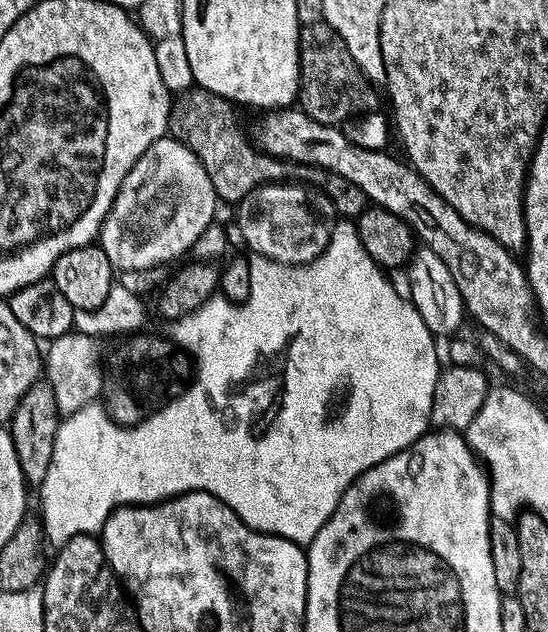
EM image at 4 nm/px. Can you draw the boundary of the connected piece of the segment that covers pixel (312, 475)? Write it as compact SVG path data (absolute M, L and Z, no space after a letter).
M352 220L337 221L332 229L328 246L313 262L301 266L287 266L269 258L253 257L250 261L250 294L244 302L232 302L223 296L214 296L202 308L190 316L179 319L171 337L181 351L194 359L194 377L180 397L161 405L149 418L137 426L119 426L104 410L103 405L83 406L78 412L67 415L61 421L54 440L54 460L50 460L50 472L38 487L40 494L39 517L44 524L44 537L53 547L59 548L79 534L99 535L104 521L117 506L138 506L162 502L191 490L204 490L227 504L238 517L251 528L264 534L276 534L291 542L307 544L330 520L334 508L342 500L346 488L359 474L374 468L382 460L394 456L414 444L429 429L435 385L438 384L442 364L436 355L437 339L426 328L422 316L412 307L403 293L399 294L388 283L385 271L362 248L362 240Z

